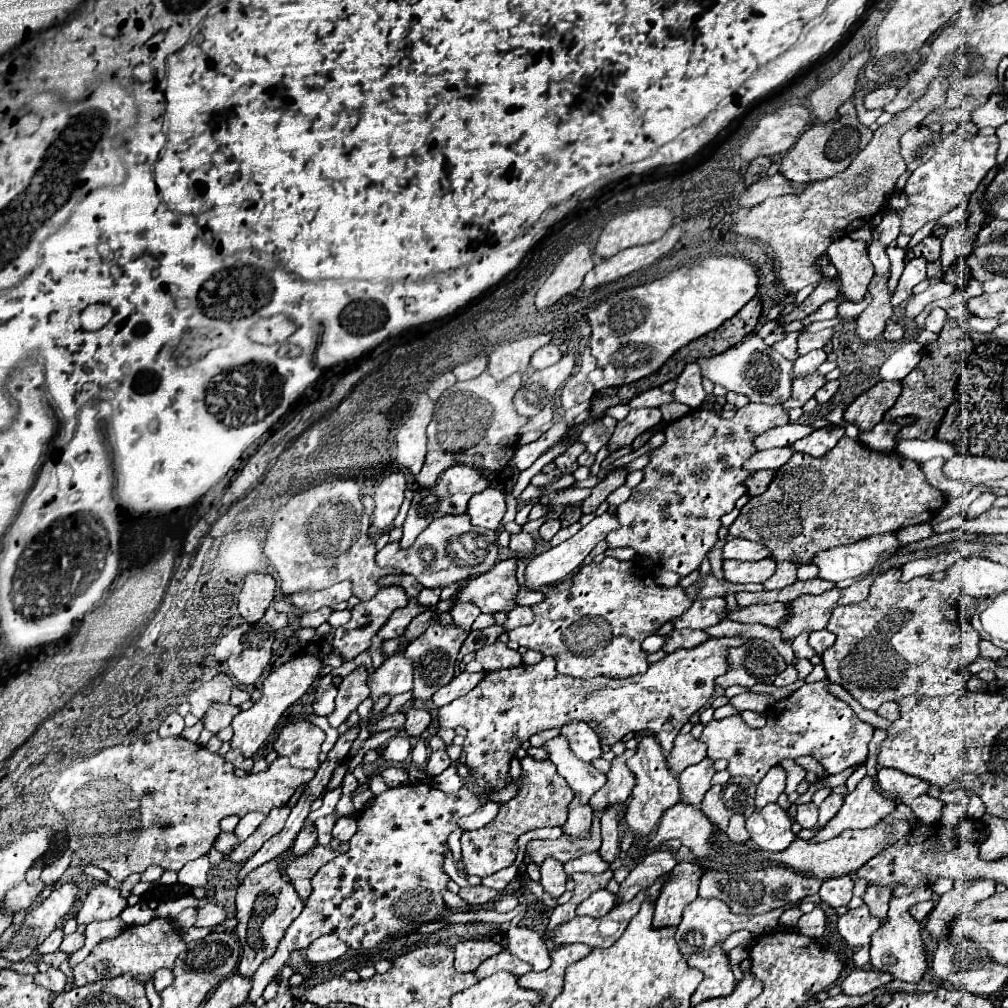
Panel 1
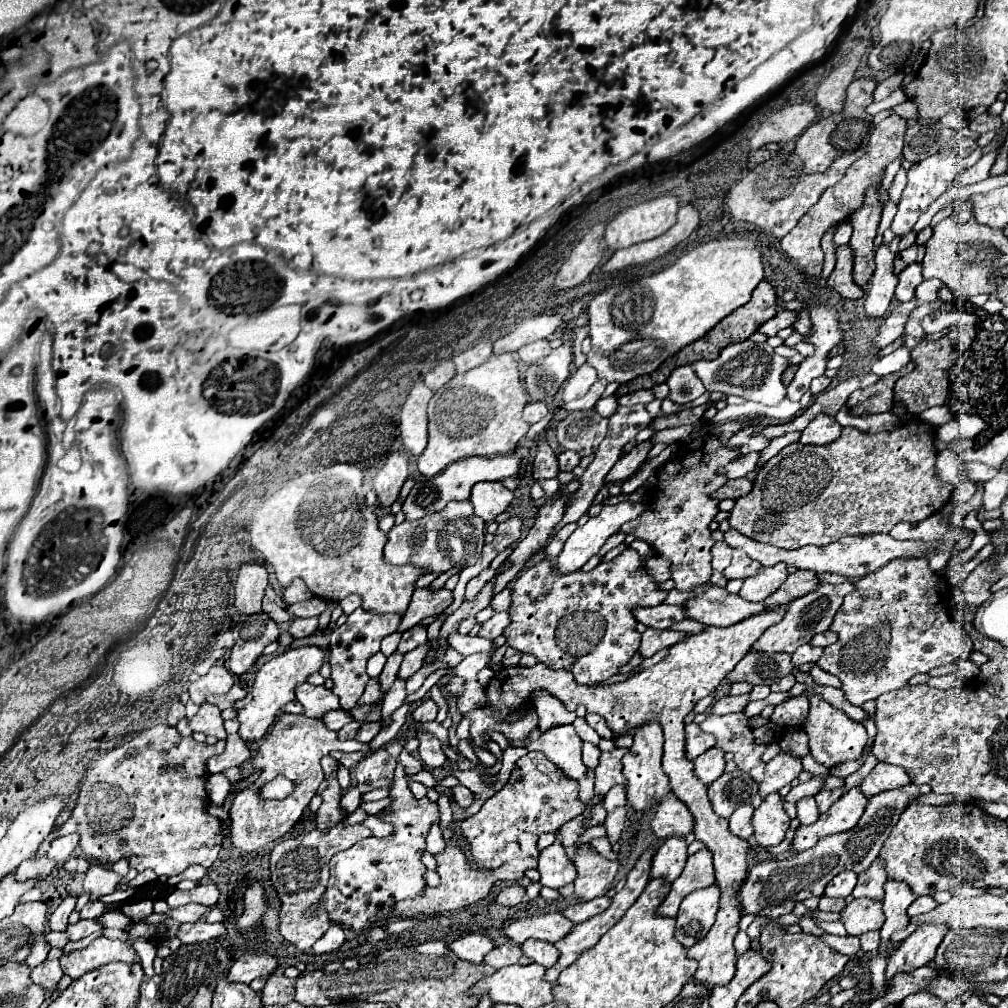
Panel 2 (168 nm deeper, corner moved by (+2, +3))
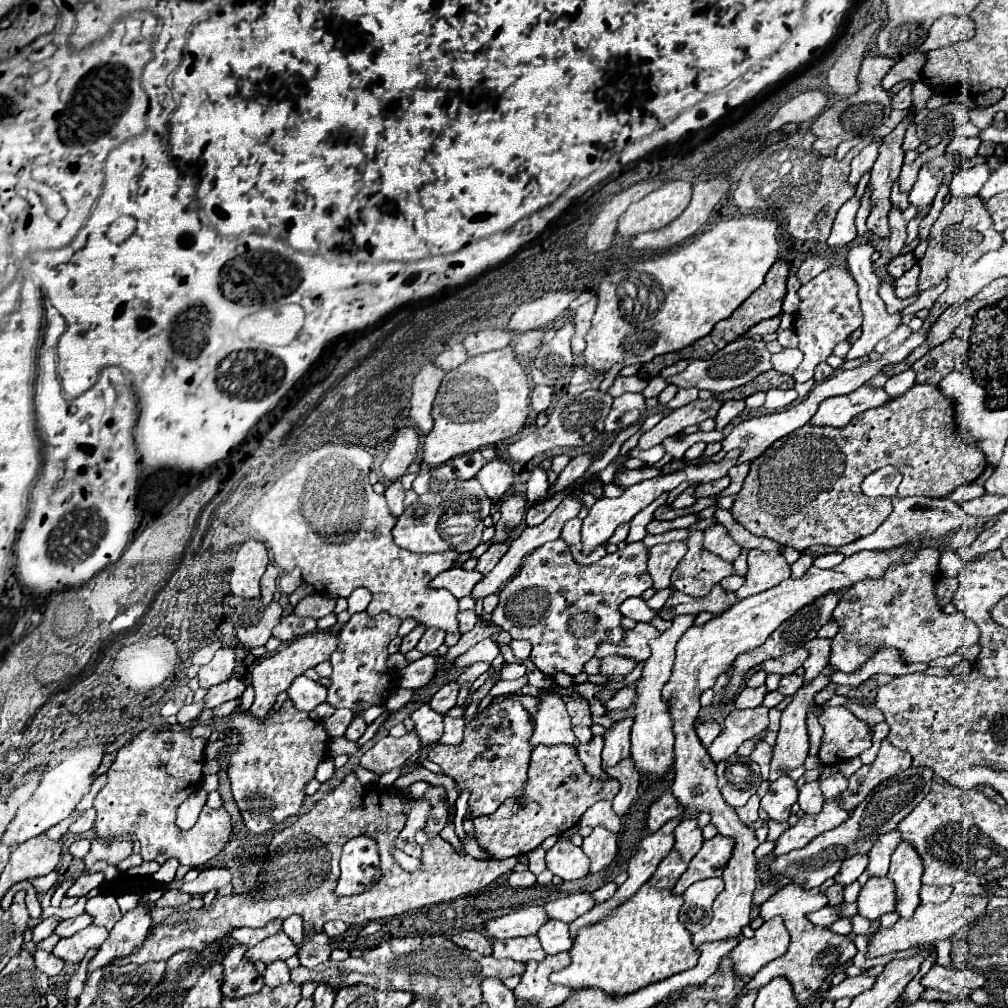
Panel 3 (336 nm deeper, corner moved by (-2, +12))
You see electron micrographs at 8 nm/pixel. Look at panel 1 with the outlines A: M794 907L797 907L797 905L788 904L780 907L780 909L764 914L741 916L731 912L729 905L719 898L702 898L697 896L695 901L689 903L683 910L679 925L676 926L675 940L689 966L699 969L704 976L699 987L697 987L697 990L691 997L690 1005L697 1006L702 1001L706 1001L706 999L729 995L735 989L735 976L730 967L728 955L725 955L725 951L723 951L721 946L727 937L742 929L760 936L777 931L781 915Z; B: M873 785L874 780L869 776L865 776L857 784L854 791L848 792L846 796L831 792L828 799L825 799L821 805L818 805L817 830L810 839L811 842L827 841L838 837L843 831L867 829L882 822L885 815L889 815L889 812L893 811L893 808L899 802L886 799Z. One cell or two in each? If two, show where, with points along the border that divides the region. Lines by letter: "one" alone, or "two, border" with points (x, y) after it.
A: two, border (721, 942), (717, 942), (707, 950), (690, 954), (686, 958)
B: two, border (844, 796), (843, 802), (836, 813), (823, 826), (817, 829)

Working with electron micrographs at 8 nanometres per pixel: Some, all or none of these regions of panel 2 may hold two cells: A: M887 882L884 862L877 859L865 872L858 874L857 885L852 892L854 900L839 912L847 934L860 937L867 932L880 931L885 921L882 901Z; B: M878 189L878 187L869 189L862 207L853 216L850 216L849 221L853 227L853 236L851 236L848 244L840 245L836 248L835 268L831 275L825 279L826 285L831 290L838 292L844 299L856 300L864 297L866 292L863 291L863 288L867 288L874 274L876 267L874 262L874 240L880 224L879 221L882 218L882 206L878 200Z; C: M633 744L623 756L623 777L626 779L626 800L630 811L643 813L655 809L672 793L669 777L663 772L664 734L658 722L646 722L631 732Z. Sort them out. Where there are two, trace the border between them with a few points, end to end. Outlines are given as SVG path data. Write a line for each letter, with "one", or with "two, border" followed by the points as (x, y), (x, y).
A: two, border (854, 899), (867, 897), (869, 899), (876, 899), (881, 903)
B: two, border (848, 244), (852, 254), (851, 278), (862, 288)
C: one

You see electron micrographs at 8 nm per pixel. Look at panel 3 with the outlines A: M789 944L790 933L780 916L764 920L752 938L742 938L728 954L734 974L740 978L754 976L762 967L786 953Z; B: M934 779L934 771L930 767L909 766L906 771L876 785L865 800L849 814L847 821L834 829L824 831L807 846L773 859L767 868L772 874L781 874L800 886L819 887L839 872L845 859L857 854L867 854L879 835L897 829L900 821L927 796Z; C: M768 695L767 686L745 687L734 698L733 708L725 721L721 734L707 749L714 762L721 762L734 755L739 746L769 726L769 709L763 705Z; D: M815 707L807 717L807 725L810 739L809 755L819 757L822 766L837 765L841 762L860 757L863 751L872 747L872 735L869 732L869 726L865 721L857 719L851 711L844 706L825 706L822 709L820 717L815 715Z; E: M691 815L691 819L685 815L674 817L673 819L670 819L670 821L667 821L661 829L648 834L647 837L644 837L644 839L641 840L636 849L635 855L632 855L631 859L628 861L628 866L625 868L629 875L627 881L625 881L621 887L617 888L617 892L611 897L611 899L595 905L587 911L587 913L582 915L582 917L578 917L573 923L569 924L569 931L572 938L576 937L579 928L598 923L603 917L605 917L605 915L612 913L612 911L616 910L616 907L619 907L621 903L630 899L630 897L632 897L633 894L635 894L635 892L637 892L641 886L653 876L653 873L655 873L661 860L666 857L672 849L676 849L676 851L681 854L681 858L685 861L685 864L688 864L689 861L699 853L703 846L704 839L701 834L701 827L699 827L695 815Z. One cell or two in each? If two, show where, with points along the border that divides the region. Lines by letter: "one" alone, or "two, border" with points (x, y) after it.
A: one
B: one
C: two, border (762, 704), (753, 708), (733, 707)
D: two, border (818, 718), (817, 720), (822, 731), (821, 742), (816, 755)
E: two, border (685, 816), (673, 831), (674, 848)

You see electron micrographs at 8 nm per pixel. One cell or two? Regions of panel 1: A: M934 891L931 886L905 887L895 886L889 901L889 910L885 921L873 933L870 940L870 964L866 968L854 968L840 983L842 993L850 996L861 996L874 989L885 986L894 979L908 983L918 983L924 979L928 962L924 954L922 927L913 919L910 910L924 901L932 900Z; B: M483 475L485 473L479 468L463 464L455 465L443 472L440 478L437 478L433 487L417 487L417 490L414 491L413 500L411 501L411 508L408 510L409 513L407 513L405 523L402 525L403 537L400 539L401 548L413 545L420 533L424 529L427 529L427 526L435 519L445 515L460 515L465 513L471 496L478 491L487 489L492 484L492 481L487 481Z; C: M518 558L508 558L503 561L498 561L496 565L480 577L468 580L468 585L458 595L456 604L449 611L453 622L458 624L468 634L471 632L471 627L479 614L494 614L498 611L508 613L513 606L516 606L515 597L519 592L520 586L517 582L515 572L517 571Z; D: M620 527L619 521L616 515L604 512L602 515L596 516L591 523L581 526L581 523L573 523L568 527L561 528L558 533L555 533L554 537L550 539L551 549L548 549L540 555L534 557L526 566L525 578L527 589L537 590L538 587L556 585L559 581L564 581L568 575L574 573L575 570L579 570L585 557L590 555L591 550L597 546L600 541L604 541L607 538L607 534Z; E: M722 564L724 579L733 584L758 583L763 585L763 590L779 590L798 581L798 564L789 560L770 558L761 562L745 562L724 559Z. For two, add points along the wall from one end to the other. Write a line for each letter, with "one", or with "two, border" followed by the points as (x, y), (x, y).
A: two, border (869, 967), (890, 972), (896, 977)
B: one
C: two, border (456, 603), (471, 601), (481, 612)
D: two, border (582, 528), (563, 542), (552, 547)
E: two, border (776, 561), (773, 573), (761, 583)

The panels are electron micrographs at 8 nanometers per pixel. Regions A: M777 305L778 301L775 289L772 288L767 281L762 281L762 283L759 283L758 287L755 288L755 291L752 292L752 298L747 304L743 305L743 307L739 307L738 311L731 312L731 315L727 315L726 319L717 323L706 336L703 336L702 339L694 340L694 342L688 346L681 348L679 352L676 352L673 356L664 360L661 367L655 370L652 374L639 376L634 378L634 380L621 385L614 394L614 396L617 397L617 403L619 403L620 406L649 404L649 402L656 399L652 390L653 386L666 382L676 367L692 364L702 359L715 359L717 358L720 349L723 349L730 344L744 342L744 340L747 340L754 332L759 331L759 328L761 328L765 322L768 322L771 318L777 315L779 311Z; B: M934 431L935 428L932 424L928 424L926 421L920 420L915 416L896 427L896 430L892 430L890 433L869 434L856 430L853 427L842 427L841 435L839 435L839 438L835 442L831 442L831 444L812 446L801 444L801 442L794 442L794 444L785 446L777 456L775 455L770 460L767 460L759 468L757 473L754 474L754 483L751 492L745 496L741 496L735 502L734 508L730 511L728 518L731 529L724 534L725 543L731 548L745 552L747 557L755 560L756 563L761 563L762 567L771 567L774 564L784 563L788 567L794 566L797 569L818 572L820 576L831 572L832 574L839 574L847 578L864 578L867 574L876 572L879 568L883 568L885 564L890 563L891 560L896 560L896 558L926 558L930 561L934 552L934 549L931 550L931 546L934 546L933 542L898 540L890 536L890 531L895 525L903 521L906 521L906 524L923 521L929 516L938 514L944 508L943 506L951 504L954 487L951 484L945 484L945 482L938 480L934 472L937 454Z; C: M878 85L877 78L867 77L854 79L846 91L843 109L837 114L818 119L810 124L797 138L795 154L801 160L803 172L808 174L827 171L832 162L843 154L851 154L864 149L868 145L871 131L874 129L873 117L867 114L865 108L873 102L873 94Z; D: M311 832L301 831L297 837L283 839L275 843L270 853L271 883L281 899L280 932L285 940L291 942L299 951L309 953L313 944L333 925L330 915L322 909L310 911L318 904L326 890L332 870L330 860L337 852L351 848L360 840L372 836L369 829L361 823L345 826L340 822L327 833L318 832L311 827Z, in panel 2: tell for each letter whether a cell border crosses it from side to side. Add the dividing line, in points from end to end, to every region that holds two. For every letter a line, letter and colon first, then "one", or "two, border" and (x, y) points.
A: two, border (651, 389), (636, 389), (617, 397)
B: two, border (731, 528), (757, 541), (784, 548), (808, 544), (825, 545), (845, 535), (889, 533)
C: one
D: one

